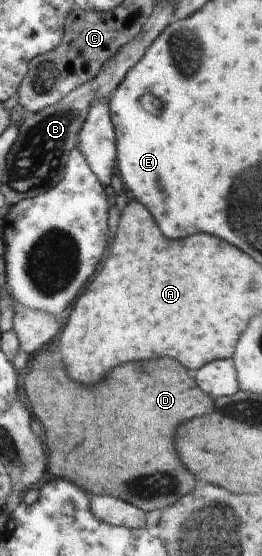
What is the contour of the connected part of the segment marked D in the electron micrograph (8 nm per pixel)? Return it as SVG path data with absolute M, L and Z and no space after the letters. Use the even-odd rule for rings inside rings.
M39 350L32 356L33 361L23 383L29 397L28 406L31 405L33 415L41 419L41 427L45 427L45 451L49 451L47 478L57 475L83 487L91 495L107 493L119 497L145 513L170 506L195 487L195 477L181 467L181 461L173 451L171 437L177 423L193 419L193 415L209 415L213 411L213 399L209 395L205 397L185 367L167 357L125 363L89 387L69 381L65 367L57 365L48 350Z

